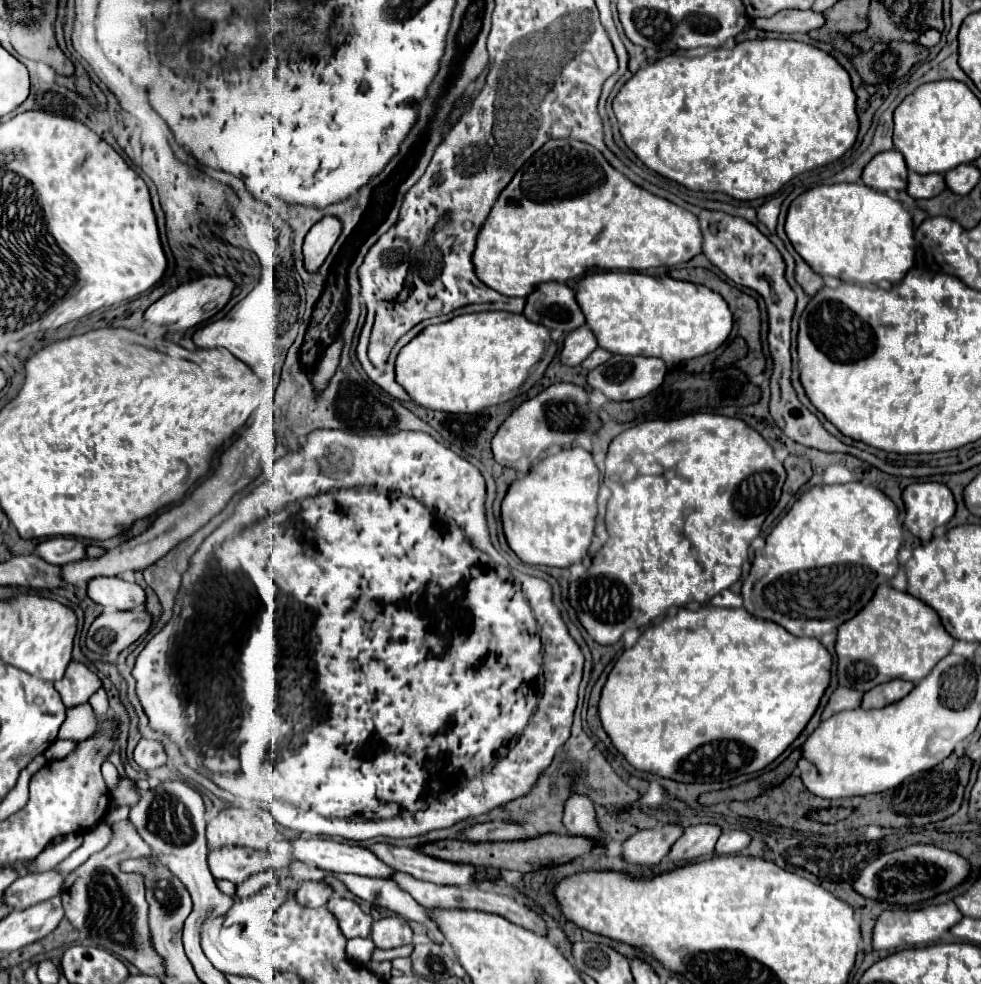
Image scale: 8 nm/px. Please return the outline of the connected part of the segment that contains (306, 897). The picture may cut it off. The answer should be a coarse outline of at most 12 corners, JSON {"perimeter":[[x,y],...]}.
{"perimeter":[[300,882],[296,898],[306,908],[326,906],[332,886]]}

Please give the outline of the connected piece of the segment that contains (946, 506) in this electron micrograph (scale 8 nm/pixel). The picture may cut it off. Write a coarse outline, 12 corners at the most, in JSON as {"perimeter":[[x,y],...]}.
{"perimeter":[[938,482],[902,492],[904,528],[930,540],[956,512],[952,492]]}

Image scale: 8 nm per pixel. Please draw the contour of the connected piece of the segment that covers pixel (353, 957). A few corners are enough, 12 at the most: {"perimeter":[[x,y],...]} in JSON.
{"perimeter":[[352,938],[346,944],[350,962],[366,966],[372,960],[374,942]]}

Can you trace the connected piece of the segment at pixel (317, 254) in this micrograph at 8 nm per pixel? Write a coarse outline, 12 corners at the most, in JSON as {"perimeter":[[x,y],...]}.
{"perimeter":[[324,216],[306,234],[304,268],[316,274],[342,232],[340,220]]}

